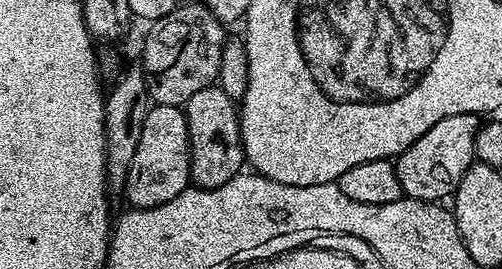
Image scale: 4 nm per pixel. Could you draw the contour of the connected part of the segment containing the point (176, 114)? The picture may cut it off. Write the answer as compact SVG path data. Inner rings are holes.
M152 105L141 124L141 140L137 144L137 152L133 156L133 164L129 164L125 195L136 210L153 208L173 200L182 190L188 189L191 182L191 149L187 139L187 115L177 106Z

